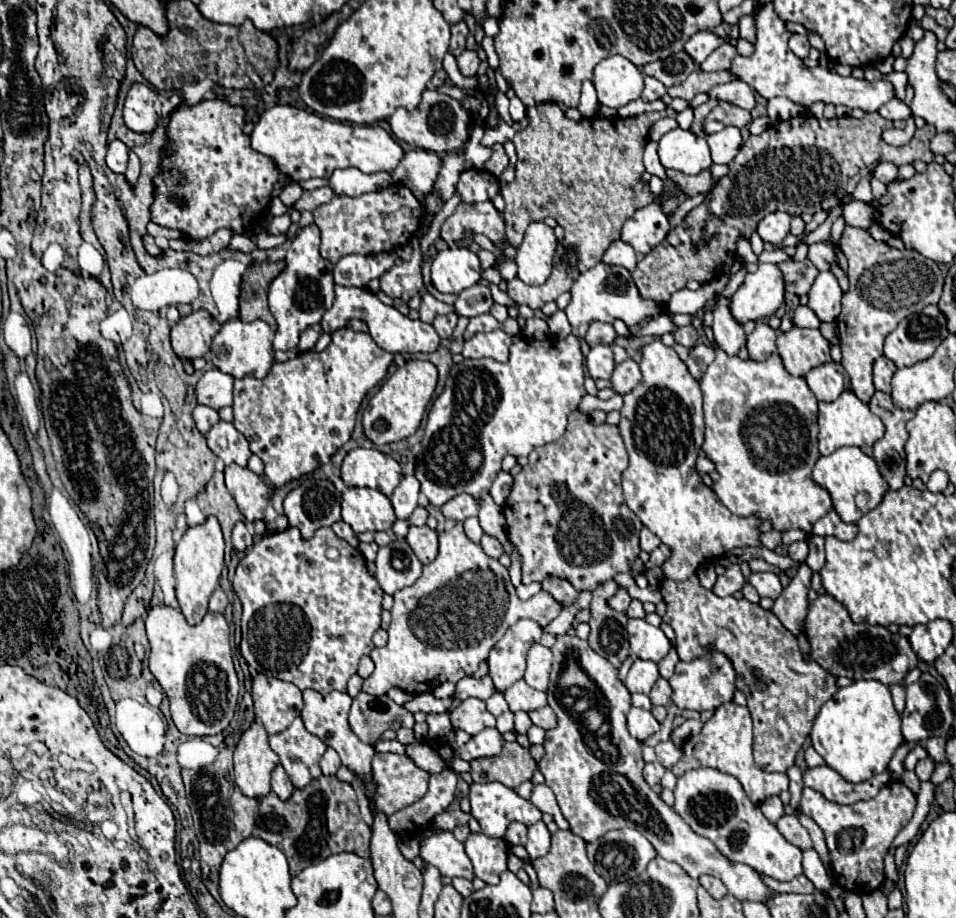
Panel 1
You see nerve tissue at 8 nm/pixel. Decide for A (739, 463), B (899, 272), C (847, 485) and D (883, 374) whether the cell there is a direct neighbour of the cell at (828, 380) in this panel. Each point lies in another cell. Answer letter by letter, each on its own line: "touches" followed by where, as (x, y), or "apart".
A: touches (810, 389)
B: touches (847, 374)
C: apart
D: apart

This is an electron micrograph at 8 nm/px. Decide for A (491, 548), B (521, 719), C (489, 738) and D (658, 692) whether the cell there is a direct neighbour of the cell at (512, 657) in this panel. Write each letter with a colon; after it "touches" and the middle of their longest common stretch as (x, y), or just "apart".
A: apart
B: apart
C: apart
D: apart

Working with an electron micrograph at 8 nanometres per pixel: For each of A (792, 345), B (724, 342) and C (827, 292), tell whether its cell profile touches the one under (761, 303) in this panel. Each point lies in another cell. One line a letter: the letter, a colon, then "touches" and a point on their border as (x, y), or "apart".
A: apart
B: touches (732, 313)
C: apart

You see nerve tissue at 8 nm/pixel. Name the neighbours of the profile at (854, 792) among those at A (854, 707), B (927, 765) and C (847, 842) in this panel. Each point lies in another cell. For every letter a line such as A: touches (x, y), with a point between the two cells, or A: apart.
A: touches (852, 781)
B: apart
C: touches (847, 803)

